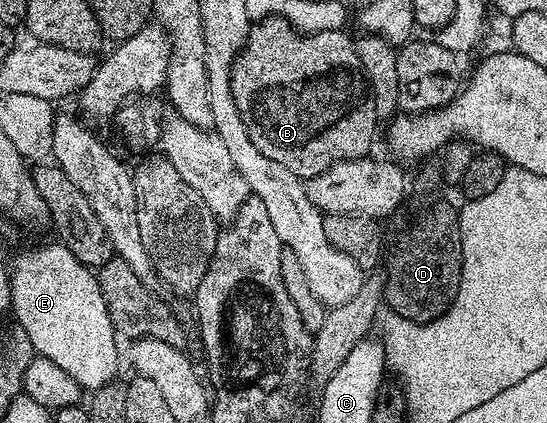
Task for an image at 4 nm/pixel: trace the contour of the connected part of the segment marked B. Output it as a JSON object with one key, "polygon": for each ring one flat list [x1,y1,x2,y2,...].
{"polygon":[[263,17,255,20,250,27,250,37,246,41,234,63,234,70,230,76,232,79,233,98,236,99,236,107,240,111,240,119,244,119,244,127,248,127,248,139,260,147,268,159,276,159,280,167,288,167,296,176,303,179,309,179,320,175,337,163,337,161,351,161,357,157,365,157,371,152,374,145,374,132,378,129,380,118,378,112,374,110,374,97,370,94,370,85,366,82,366,72,362,70,362,64,358,58,358,53,354,49,352,37,346,34,342,29,333,29,332,31,316,31,315,33,300,33,290,22,283,17]]}

